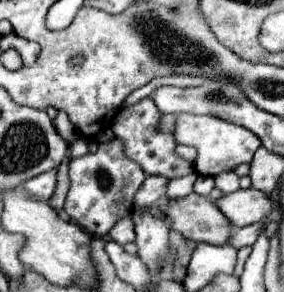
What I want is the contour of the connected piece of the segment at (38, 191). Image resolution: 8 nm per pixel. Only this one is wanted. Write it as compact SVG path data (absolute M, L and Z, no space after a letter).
M49 170L49 172L43 172L35 178L29 178L27 182L23 182L23 188L31 194L31 196L37 196L41 200L49 200L49 196L53 194L53 188L55 188L55 170Z

